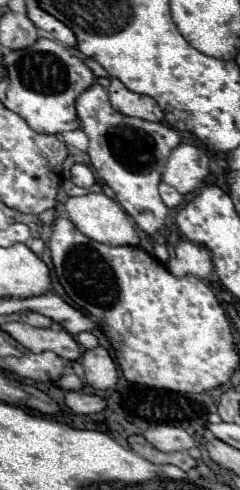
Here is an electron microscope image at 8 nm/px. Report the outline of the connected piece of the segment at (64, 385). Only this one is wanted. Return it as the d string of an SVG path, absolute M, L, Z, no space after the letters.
M69 372L69 374L61 376L61 378L55 382L55 386L61 388L61 390L81 390L81 388L83 388L83 382L81 382L73 372Z

